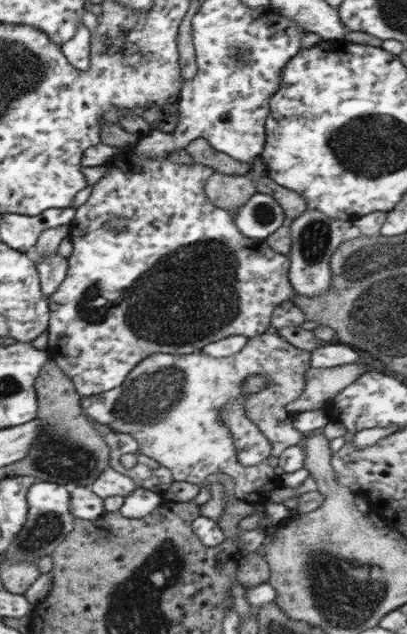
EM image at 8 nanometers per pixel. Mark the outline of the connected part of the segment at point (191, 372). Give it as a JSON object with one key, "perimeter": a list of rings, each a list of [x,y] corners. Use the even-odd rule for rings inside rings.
{"perimeter":[[[265,332],[260,336],[248,338],[241,351],[227,357],[213,357],[199,352],[187,355],[153,353],[137,363],[135,369],[129,372],[119,387],[95,395],[81,396],[80,405],[87,416],[108,425],[113,431],[131,434],[133,439],[138,441],[139,449],[143,454],[173,472],[173,481],[189,481],[199,486],[205,481],[207,475],[221,472],[234,479],[237,498],[248,503],[266,502],[271,490],[282,484],[281,478],[275,474],[278,457],[289,446],[302,444],[307,435],[293,427],[295,413],[289,412],[286,405],[295,401],[303,393],[307,383],[305,372],[311,368],[311,355],[309,351],[293,347],[278,332],[275,334]],[[257,374],[265,374],[267,379],[271,379],[261,393],[261,397],[265,395],[261,399],[261,405],[265,403],[265,409],[261,407],[261,415],[267,413],[271,415],[271,419],[261,419],[257,425],[261,427],[263,423],[273,423],[277,427],[277,445],[273,443],[273,452],[271,451],[271,455],[265,461],[261,461],[259,465],[245,467],[237,461],[235,443],[231,437],[233,433],[221,421],[219,412],[223,408],[229,408],[237,398],[245,396],[243,384],[247,376]]]}

